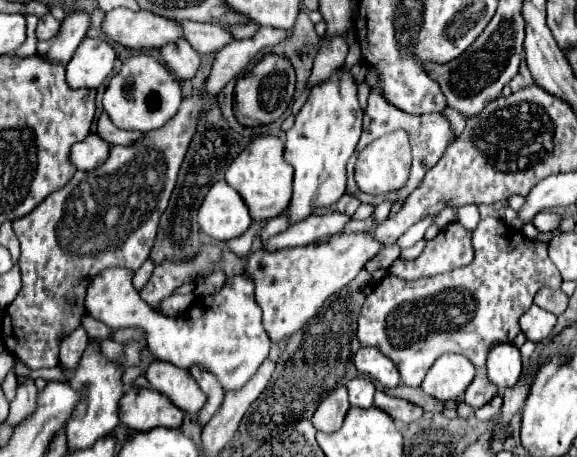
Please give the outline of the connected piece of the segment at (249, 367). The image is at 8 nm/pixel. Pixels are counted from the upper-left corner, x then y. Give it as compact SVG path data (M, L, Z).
M107 268L87 286L85 308L93 318L105 322L113 330L127 326L145 330L149 350L157 360L171 362L179 368L203 364L219 378L223 390L243 388L269 356L271 348L271 340L261 324L261 308L255 302L255 284L249 274L229 278L217 294L195 300L195 304L177 318L167 318L153 312L141 300L129 268Z

